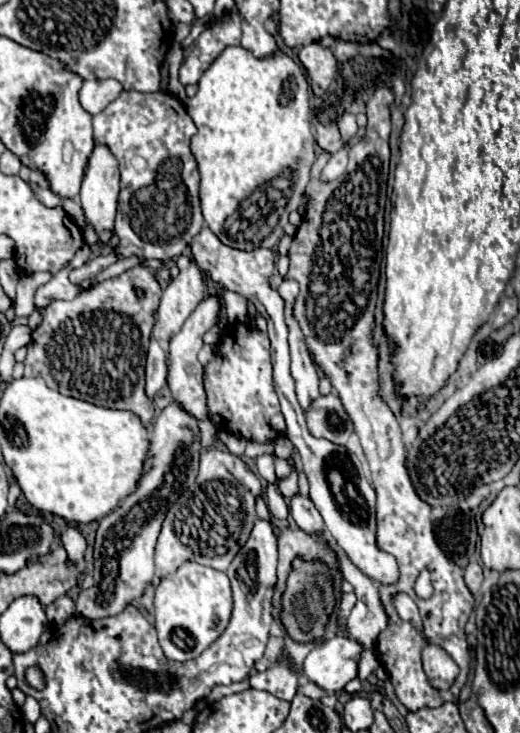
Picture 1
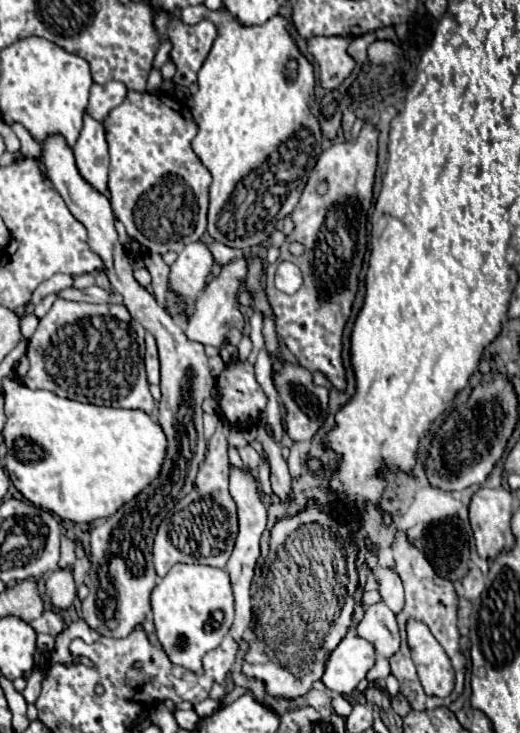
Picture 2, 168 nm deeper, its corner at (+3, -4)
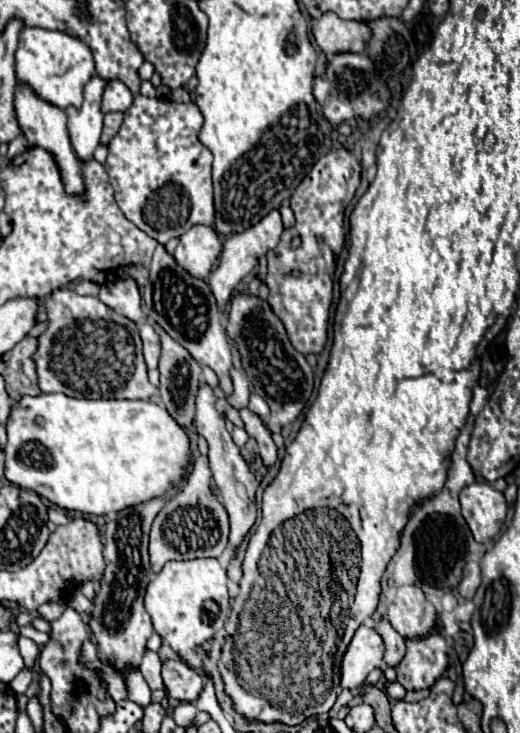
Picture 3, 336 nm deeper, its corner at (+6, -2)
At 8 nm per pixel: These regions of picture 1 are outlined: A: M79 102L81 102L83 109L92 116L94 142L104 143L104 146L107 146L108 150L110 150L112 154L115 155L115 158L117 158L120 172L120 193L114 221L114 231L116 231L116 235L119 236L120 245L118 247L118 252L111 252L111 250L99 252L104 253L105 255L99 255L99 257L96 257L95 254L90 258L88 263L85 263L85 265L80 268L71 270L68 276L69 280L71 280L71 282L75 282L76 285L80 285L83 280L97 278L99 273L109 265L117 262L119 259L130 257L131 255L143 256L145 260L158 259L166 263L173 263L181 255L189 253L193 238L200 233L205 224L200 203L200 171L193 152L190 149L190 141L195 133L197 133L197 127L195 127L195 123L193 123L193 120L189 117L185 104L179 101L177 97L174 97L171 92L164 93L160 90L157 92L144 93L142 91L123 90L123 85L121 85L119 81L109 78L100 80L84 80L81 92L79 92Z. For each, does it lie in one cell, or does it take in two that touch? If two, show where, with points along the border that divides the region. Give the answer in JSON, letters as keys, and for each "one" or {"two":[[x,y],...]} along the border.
{"A":{"two":[[124,90],[108,104],[92,116]]}}

